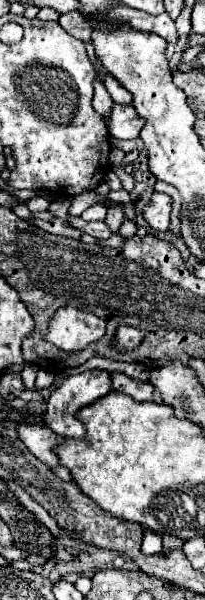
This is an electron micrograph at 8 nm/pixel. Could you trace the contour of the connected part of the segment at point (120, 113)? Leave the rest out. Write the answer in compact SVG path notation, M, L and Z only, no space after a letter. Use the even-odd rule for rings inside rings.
M113 104L107 122L109 122L109 134L121 140L135 140L143 126L131 104Z

